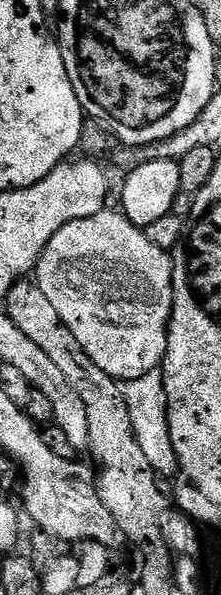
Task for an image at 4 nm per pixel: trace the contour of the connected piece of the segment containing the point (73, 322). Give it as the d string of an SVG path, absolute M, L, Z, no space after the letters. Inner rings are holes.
M102 211L87 219L75 219L71 223L67 223L67 227L61 227L51 237L51 243L47 243L47 247L41 252L41 258L38 259L35 266L35 284L43 291L43 295L47 295L47 300L55 307L59 319L67 327L67 331L71 331L71 335L75 335L79 347L83 347L83 351L91 359L91 363L95 363L95 367L99 367L99 371L103 371L114 381L120 383L139 379L139 375L147 375L147 371L162 368L169 338L169 320L173 310L173 258L166 250L155 247L155 243L151 243L147 239L144 228L132 225L125 218L124 212L109 212Z

